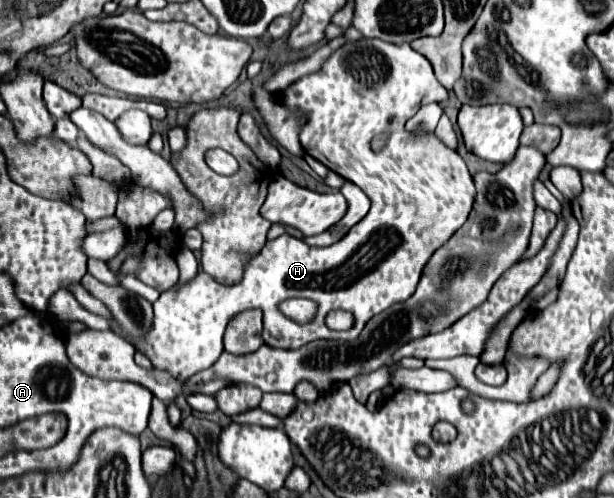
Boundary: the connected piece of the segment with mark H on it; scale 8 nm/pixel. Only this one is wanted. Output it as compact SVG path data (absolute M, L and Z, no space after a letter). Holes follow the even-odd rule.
M381 39L345 43L325 61L321 71L295 81L289 89L279 93L279 101L283 105L293 111L305 111L309 115L309 123L301 131L301 145L305 153L321 161L327 169L335 171L343 179L361 187L363 193L371 199L369 213L355 227L351 227L351 231L341 241L329 247L307 247L303 239L291 235L281 235L273 241L267 241L259 253L247 259L243 279L235 285L213 281L211 275L197 275L187 285L161 293L161 297L153 303L153 329L143 341L135 343L137 351L145 353L153 367L165 369L175 377L185 379L211 367L219 359L223 353L223 335L227 323L241 311L263 311L263 339L269 347L299 349L315 339L353 341L373 315L385 311L393 303L409 299L417 287L425 263L467 221L475 199L473 179L457 151L449 149L435 134L415 135L403 129L403 123L407 123L407 119L413 117L423 103L447 99L449 91L437 81L427 57L411 49L411 45L393 45ZM377 135L387 135L387 143L381 153L371 149L371 139ZM291 297L309 297L319 303L319 313L309 325L297 325L277 309L281 301ZM337 309L353 313L355 321L351 329L333 331L325 325L325 317Z

